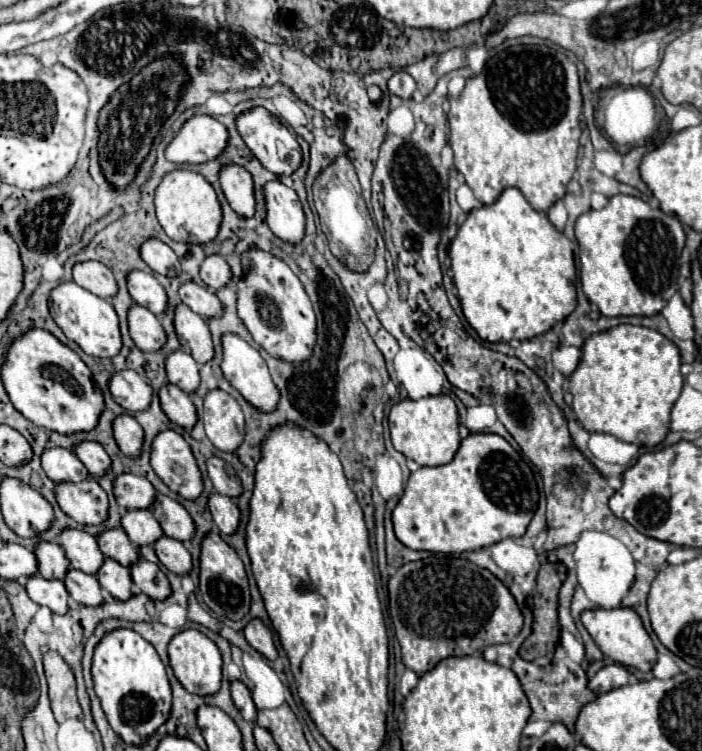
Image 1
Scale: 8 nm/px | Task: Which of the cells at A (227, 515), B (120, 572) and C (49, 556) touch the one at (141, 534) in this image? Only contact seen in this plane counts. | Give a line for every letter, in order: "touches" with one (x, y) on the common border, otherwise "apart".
A: apart
B: apart
C: apart

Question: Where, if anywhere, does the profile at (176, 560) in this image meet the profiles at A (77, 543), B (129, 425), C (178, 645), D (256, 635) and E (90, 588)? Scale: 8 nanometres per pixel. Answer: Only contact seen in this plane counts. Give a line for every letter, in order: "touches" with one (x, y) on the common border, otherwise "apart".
A: apart
B: apart
C: apart
D: apart
E: apart

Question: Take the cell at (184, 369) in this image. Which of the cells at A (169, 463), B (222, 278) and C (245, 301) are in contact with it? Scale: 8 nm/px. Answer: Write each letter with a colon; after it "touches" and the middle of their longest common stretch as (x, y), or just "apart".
A: apart
B: apart
C: apart

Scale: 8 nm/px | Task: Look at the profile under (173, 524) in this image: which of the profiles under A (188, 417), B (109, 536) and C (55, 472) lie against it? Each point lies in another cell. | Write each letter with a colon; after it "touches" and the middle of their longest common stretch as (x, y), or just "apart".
A: apart
B: apart
C: apart

